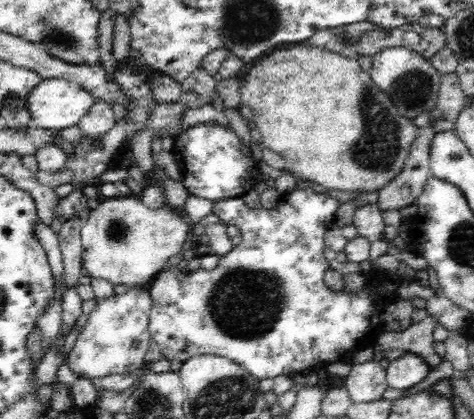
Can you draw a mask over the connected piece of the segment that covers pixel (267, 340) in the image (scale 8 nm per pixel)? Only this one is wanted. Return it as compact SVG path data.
M311 188L304 191L295 189L289 192L289 195L280 201L273 209L263 209L259 206L251 208L242 197L235 197L233 199L225 199L217 201L212 205L212 213L218 215L228 225L237 225L242 231L242 241L237 247L231 249L225 256L221 256L219 265L213 271L206 271L205 269L197 269L196 271L186 273L176 266L166 267L159 272L151 281L151 287L147 288L152 298L152 307L150 311L149 331L151 337L157 345L159 345L160 352L163 357L170 359L178 359L179 361L187 361L190 357L196 355L211 354L219 357L229 358L231 361L242 365L249 373L255 377L262 379L271 379L278 375L293 375L302 371L320 369L329 363L335 363L343 360L347 353L355 353L363 349L372 342L382 332L381 329L381 313L383 305L392 299L388 297L387 290L383 286L383 279L387 273L383 270L374 272L374 276L358 291L356 294L347 294L345 291L335 292L329 289L329 286L324 282L324 273L329 268L327 259L325 258L325 233L327 229L335 226L335 212L339 207L339 203L329 197L327 194L315 193Z

